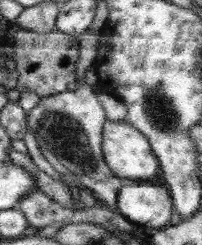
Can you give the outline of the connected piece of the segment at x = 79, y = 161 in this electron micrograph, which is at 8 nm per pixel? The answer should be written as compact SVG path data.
M82 83L76 91L43 97L26 113L29 131L33 133L43 150L55 153L57 160L65 169L83 178L87 177L95 181L111 180L115 174L109 169L104 160L102 143L104 137L105 111L98 101L99 95L92 91L91 87Z

